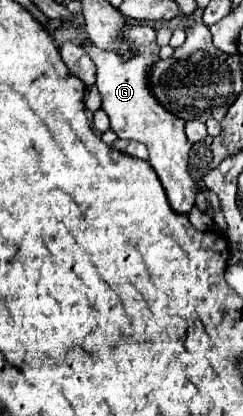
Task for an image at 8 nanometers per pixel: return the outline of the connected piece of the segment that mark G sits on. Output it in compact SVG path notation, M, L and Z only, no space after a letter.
M127 25L125 37L129 41L133 41L135 49L137 49L137 55L127 63L123 63L115 51L103 51L99 47L87 45L89 39L85 37L83 31L79 31L79 33L81 33L81 47L87 51L87 55L97 65L97 89L103 95L103 111L111 119L111 131L115 131L119 139L139 141L139 143L147 145L149 165L155 169L157 177L161 179L161 185L165 189L171 209L175 213L189 215L191 209L195 207L197 191L201 191L205 185L197 183L187 169L189 151L191 151L193 143L189 143L185 137L185 121L175 117L167 109L163 109L147 85L147 71L149 71L151 63L155 63L159 59L159 45L155 43L155 29Z

